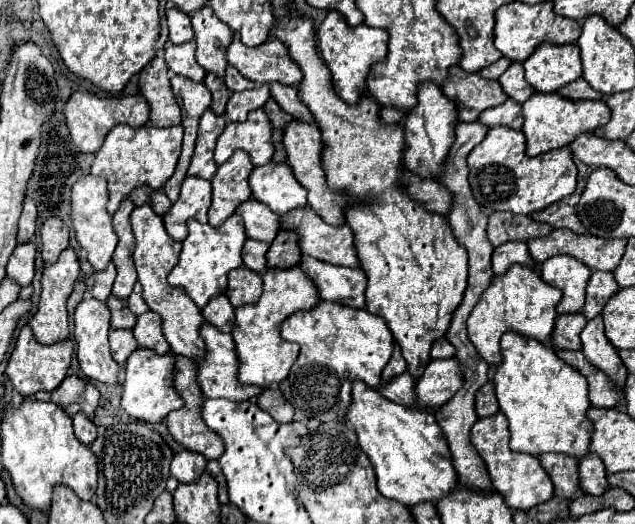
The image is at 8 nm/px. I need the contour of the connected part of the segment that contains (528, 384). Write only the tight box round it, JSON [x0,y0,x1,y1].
[493,333,609,495]

